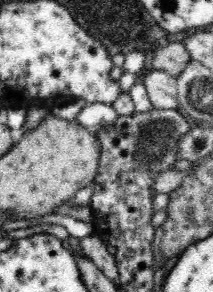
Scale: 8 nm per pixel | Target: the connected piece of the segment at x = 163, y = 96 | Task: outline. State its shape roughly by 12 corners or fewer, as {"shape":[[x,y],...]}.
{"shape":[[153,70],[143,81],[155,109],[179,109],[178,84]]}

